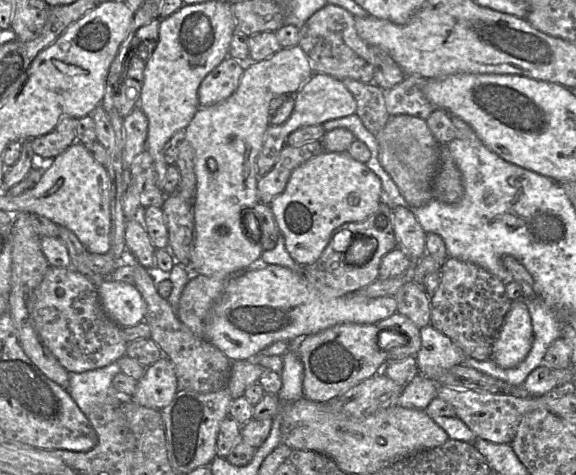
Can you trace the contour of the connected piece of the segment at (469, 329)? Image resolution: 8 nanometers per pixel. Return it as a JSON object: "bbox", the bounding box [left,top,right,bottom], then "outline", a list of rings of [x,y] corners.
{"bbox":[430,257,512,361],"outline":[[[447,257],[440,270],[442,273],[441,284],[436,292],[430,295],[430,324],[451,338],[464,351],[467,357],[472,357],[479,361],[491,359],[493,344],[512,304],[512,300],[509,299],[506,293],[506,284],[481,266],[453,257]]]}

